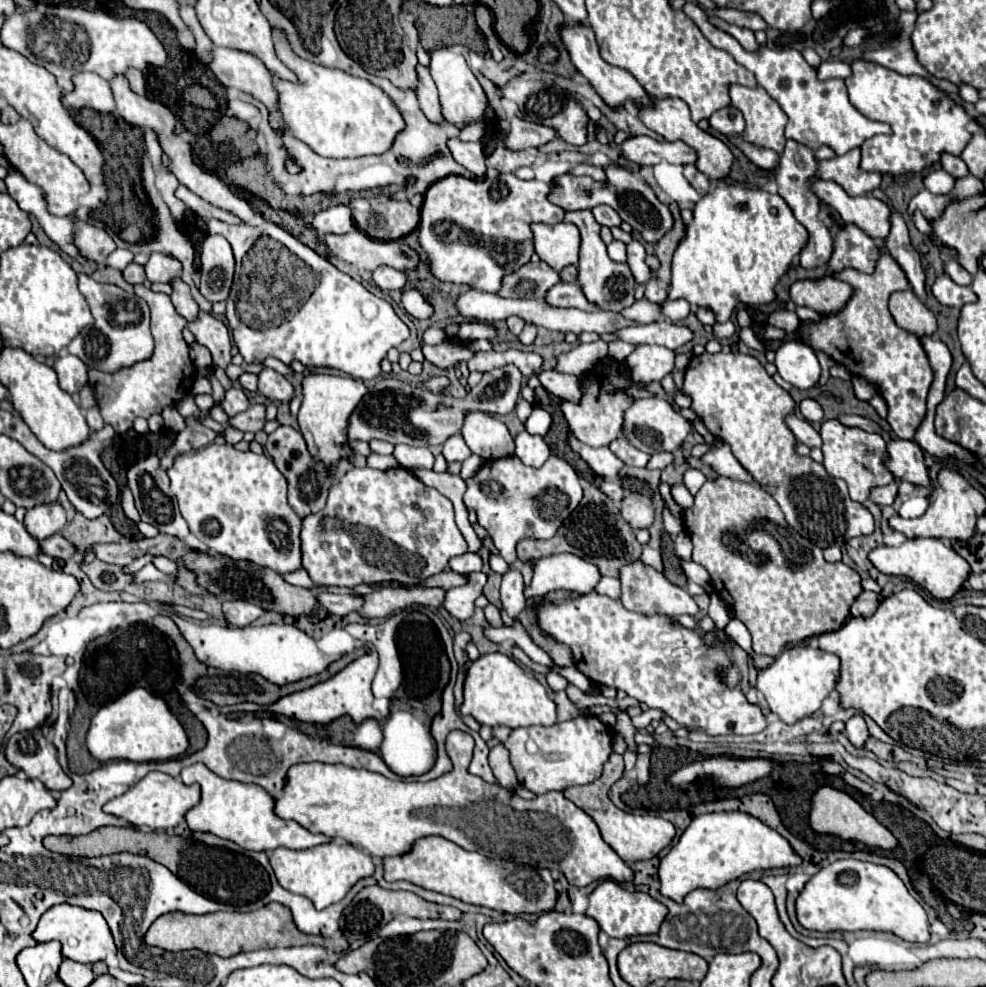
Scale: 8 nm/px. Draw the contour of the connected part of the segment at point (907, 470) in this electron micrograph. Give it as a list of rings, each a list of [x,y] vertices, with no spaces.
[[[892,440],[888,444],[888,470],[900,480],[916,486],[930,486],[928,468],[924,464],[924,454],[920,446],[912,440]]]

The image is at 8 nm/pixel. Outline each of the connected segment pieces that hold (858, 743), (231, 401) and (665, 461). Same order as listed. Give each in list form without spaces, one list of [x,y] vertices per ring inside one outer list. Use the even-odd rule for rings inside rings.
[[[852,716],[846,722],[846,736],[848,740],[856,746],[856,748],[864,748],[864,742],[868,740],[868,730],[866,730],[866,722],[862,716]]]
[[[238,392],[236,394],[226,394],[224,400],[222,400],[222,408],[228,416],[236,416],[236,414],[240,414],[248,408],[248,398],[242,392],[240,394]]]
[[[660,452],[660,454],[654,454],[652,458],[650,458],[650,462],[646,464],[646,468],[648,470],[664,470],[668,464],[672,462],[672,454],[668,454],[668,452]]]

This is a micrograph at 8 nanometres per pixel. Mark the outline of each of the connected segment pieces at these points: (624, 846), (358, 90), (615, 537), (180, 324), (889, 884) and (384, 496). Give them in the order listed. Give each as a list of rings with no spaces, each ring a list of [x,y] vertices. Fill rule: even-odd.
[[[610,754],[608,762],[604,765],[603,773],[596,782],[586,784],[586,786],[572,786],[564,790],[564,796],[568,800],[572,800],[578,808],[582,808],[596,824],[598,830],[602,834],[602,840],[624,860],[624,862],[632,862],[632,860],[650,860],[654,858],[662,848],[666,848],[672,838],[674,838],[674,826],[654,813],[645,813],[643,815],[624,812],[620,808],[616,808],[612,804],[612,800],[608,798],[610,787],[620,779],[624,772],[623,756],[618,754]]]
[[[274,30],[274,42],[278,58],[304,82],[302,86],[298,86],[292,82],[274,80],[274,86],[280,94],[280,112],[290,134],[308,144],[316,154],[328,158],[384,154],[392,148],[396,136],[406,128],[406,122],[400,110],[394,106],[392,98],[382,88],[378,88],[370,80],[298,58],[288,48],[288,42],[280,30]]]
[[[588,484],[584,488],[584,498],[582,498],[580,506],[570,514],[570,518],[564,520],[564,524],[558,528],[554,538],[518,542],[516,552],[518,552],[518,558],[522,562],[536,562],[536,560],[540,560],[544,556],[570,552],[574,556],[580,556],[580,558],[592,562],[600,570],[602,576],[620,578],[622,566],[640,560],[642,546],[638,544],[634,530],[622,518],[620,508],[598,486]]]
[[[142,284],[132,286],[134,294],[140,296],[142,300],[148,302],[150,314],[152,314],[152,338],[154,338],[154,352],[150,358],[136,362],[132,366],[120,368],[112,374],[100,372],[100,370],[90,370],[90,386],[96,392],[98,398],[98,408],[106,424],[110,424],[116,432],[126,432],[132,428],[134,418],[138,416],[152,416],[160,414],[164,406],[176,404],[192,386],[194,380],[194,366],[192,360],[188,358],[188,344],[184,342],[182,332],[186,327],[184,318],[176,314],[170,296],[152,292],[144,288]]]
[[[854,858],[836,860],[814,874],[796,898],[796,916],[806,930],[874,930],[890,932],[912,944],[930,940],[924,908],[910,896],[902,880],[886,866]]]
[[[347,460],[338,467],[338,482],[330,488],[326,508],[318,514],[308,514],[302,520],[300,550],[302,568],[308,576],[322,586],[354,588],[360,584],[378,582],[400,582],[400,584],[420,584],[426,578],[440,574],[452,556],[468,552],[466,540],[454,522],[452,502],[438,490],[424,486],[410,470],[372,470],[356,468]]]

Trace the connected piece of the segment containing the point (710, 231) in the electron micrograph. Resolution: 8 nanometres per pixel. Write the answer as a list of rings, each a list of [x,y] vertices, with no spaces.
[[[718,184],[694,206],[694,220],[686,228],[686,236],[674,252],[668,298],[672,300],[684,298],[694,306],[710,306],[716,312],[716,320],[726,322],[732,316],[738,302],[750,306],[774,302],[776,300],[774,286],[778,284],[780,276],[786,274],[792,258],[800,254],[806,242],[808,242],[806,228],[794,218],[792,210],[788,210],[788,204],[778,194]]]

